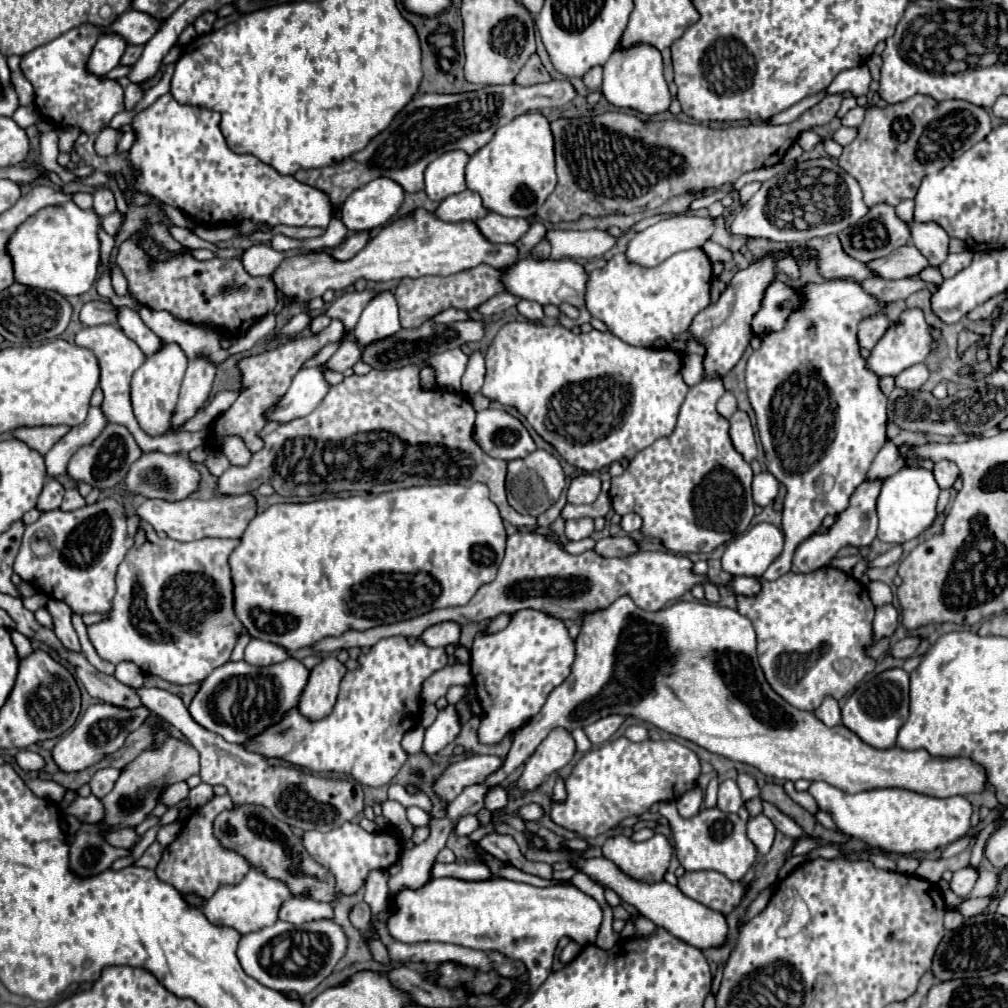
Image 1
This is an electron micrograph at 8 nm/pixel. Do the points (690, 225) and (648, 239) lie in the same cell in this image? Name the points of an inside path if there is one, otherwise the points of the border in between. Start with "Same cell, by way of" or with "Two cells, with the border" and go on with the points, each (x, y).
Same cell, by way of (669, 235)

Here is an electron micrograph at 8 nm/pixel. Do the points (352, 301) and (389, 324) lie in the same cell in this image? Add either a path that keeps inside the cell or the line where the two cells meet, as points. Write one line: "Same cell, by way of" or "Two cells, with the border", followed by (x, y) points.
Two cells, with the border (352, 334), (363, 310), (375, 296), (380, 294), (381, 289)

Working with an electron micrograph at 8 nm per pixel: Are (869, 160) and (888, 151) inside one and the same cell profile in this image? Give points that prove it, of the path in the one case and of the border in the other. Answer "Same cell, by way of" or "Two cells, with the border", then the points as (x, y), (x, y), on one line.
Same cell, by way of (877, 151)

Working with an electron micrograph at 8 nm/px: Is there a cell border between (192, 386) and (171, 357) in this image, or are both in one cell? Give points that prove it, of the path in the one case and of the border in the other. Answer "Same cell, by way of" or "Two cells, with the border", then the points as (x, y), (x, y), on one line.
Two cells, with the border (170, 428), (172, 425), (172, 413), (175, 413), (176, 405), (179, 399), (180, 389), (183, 383), (183, 378), (188, 366), (188, 358)

